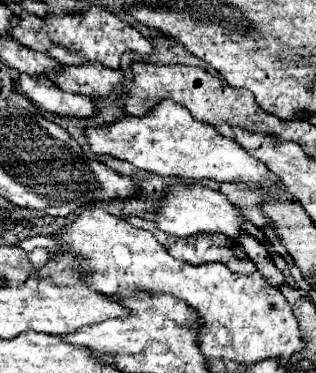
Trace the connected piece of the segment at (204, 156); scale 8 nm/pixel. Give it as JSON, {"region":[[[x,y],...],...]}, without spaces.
{"region":[[[162,100],[152,108],[150,114],[142,118],[124,116],[108,126],[86,128],[84,134],[88,138],[90,150],[96,156],[108,154],[160,176],[176,176],[182,180],[210,178],[216,182],[246,184],[252,190],[268,190],[276,184],[276,176],[272,176],[272,172],[268,172],[268,168],[264,168],[260,160],[248,156],[248,152],[244,152],[240,144],[224,138],[216,132],[216,128],[208,128],[208,124],[200,124],[198,120],[194,120],[192,114],[174,100]]]}

